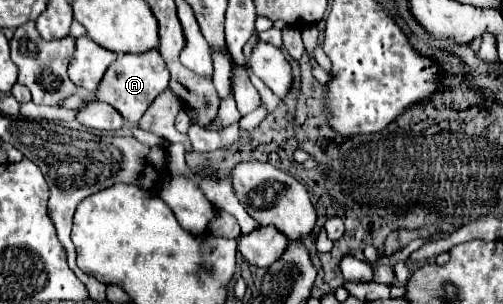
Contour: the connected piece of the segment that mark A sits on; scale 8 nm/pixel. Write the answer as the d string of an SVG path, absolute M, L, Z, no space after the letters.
M149 49L145 53L133 55L133 53L123 53L117 57L117 61L107 69L103 75L103 81L99 83L97 89L97 99L113 105L125 121L139 121L141 115L147 111L151 101L169 85L169 71L167 65L159 53L159 49Z

